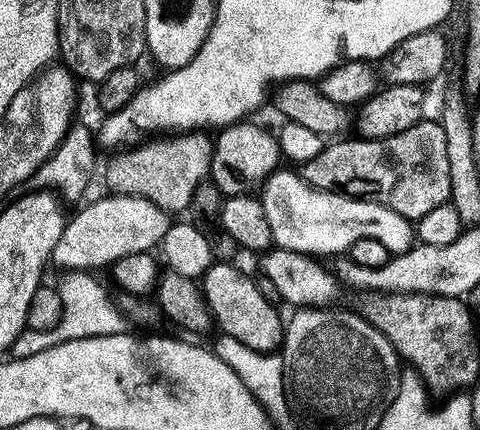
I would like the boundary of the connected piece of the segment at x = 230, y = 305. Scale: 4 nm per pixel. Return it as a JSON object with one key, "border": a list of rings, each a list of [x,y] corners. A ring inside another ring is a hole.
{"border":[[[213,264],[202,279],[203,299],[207,302],[212,314],[212,321],[219,333],[226,338],[238,340],[238,344],[246,344],[246,348],[254,348],[254,352],[276,354],[283,347],[285,319],[280,319],[276,311],[277,303],[262,294],[255,281],[249,279],[240,270],[232,266]]]}

